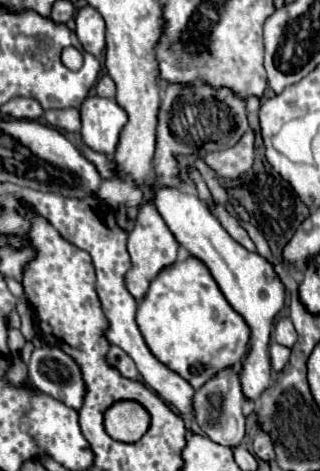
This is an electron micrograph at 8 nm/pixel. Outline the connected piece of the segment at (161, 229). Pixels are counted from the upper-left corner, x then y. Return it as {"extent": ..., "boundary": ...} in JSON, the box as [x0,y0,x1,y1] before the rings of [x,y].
{"extent":[125,199,179,301],"boundary":[[[153,199],[139,209],[139,215],[135,219],[135,227],[127,237],[127,247],[129,247],[129,255],[131,255],[133,265],[127,271],[125,281],[127,281],[129,293],[139,301],[139,299],[143,299],[143,295],[149,289],[149,283],[159,275],[159,271],[177,261],[177,249],[179,249],[179,243],[177,243],[175,235],[169,231],[167,223],[159,215]]]}

